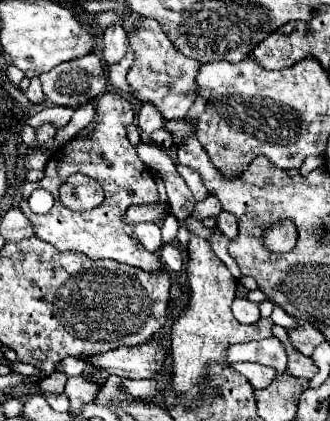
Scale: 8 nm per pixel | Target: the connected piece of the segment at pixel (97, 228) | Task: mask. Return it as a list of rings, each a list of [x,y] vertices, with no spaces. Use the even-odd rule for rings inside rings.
[[[101,93],[97,99],[97,125],[93,133],[85,137],[75,137],[67,141],[61,149],[53,151],[47,167],[45,167],[45,177],[37,183],[25,183],[23,185],[23,199],[19,209],[23,215],[27,215],[35,227],[35,235],[59,251],[79,251],[85,253],[91,259],[115,259],[119,263],[139,267],[145,273],[161,273],[163,263],[155,253],[149,253],[139,245],[139,239],[133,233],[133,227],[121,221],[121,215],[131,207],[131,205],[143,205],[143,203],[155,203],[157,201],[157,185],[151,177],[151,171],[143,161],[137,157],[135,147],[129,143],[125,125],[135,121],[135,107],[129,99],[117,93]],[[71,173],[83,173],[91,175],[97,179],[103,189],[105,189],[105,201],[103,205],[91,209],[91,211],[71,211],[67,209],[59,198],[59,188]],[[35,189],[47,189],[55,199],[55,205],[49,213],[37,215],[29,209],[29,195]]]

